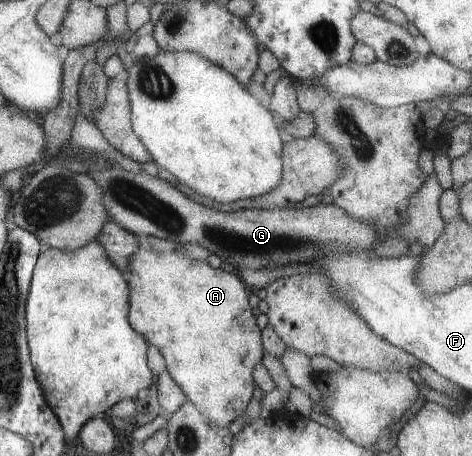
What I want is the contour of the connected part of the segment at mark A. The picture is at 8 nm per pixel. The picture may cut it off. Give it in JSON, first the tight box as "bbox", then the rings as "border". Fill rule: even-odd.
{"bbox":[126,243,265,429],"border":[[[143,243],[138,251],[130,256],[126,275],[128,276],[128,287],[130,288],[128,321],[131,328],[143,335],[149,345],[156,346],[161,351],[163,358],[166,360],[166,370],[171,375],[171,378],[181,386],[181,390],[185,393],[187,400],[195,405],[195,408],[204,416],[209,426],[217,429],[229,427],[235,418],[240,418],[245,413],[247,405],[251,402],[253,392],[257,388],[254,370],[256,365],[262,364],[265,356],[264,346],[262,345],[262,330],[257,326],[256,317],[253,315],[249,300],[247,299],[249,293],[247,293],[243,285],[243,279],[240,274],[235,273],[226,266],[219,267],[218,269],[212,268],[206,260],[195,260],[181,252],[159,252],[152,249],[150,245]]]}

